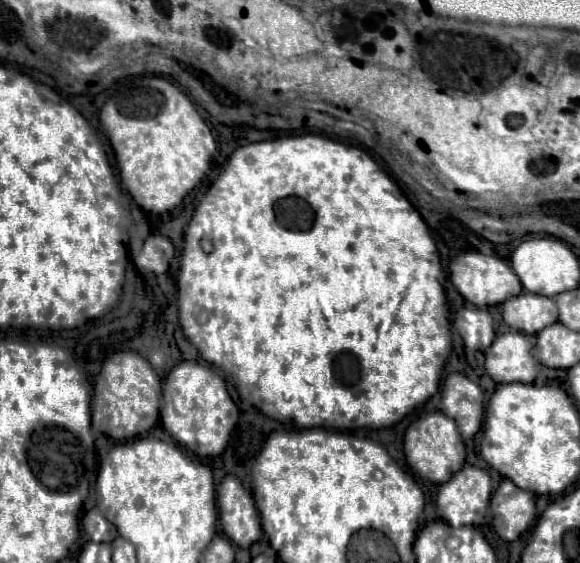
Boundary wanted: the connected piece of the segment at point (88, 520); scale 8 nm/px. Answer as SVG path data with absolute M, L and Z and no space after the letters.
M91 509L83 517L83 529L95 543L111 543L117 537L117 529L97 509Z

